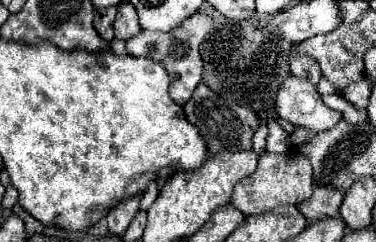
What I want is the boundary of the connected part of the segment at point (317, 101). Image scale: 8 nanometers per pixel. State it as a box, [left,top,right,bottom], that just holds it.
[277,76,341,132]

